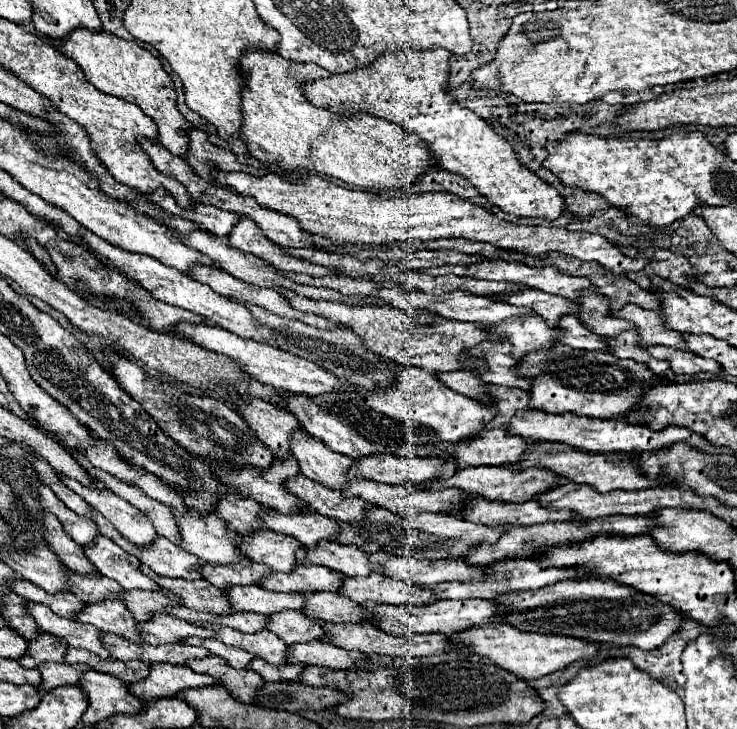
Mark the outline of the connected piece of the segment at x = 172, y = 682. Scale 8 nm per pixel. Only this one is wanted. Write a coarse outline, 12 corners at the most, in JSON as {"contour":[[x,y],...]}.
{"contour":[[152,662],[144,682],[128,684],[138,700],[176,696],[216,684],[188,666]]}

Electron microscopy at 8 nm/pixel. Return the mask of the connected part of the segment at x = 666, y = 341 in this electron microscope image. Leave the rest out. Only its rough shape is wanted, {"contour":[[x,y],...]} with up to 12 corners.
{"contour":[[626,304],[618,318],[636,326],[640,344],[684,350],[682,334],[668,330],[654,310]]}

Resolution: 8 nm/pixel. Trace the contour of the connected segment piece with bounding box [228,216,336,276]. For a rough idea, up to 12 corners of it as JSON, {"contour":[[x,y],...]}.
{"contour":[[244,216],[228,234],[232,248],[264,258],[280,270],[336,274],[296,260],[268,242]]}

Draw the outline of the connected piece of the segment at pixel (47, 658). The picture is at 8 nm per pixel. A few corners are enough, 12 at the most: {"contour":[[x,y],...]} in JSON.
{"contour":[[40,632],[26,654],[36,662],[64,662],[68,642]]}

